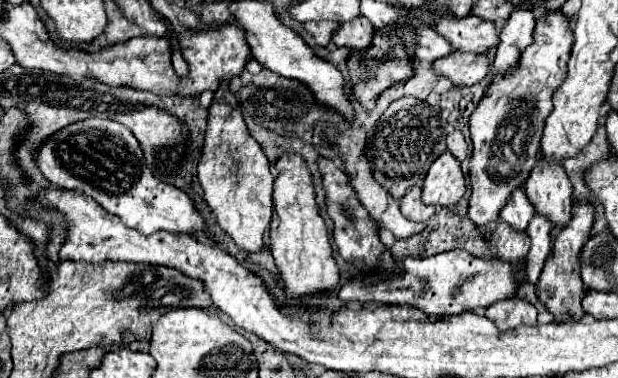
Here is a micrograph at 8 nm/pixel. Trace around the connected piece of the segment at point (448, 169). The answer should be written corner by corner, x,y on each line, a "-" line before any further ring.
443,152
429,168
421,200
433,206
455,206
465,194
465,180
453,154

